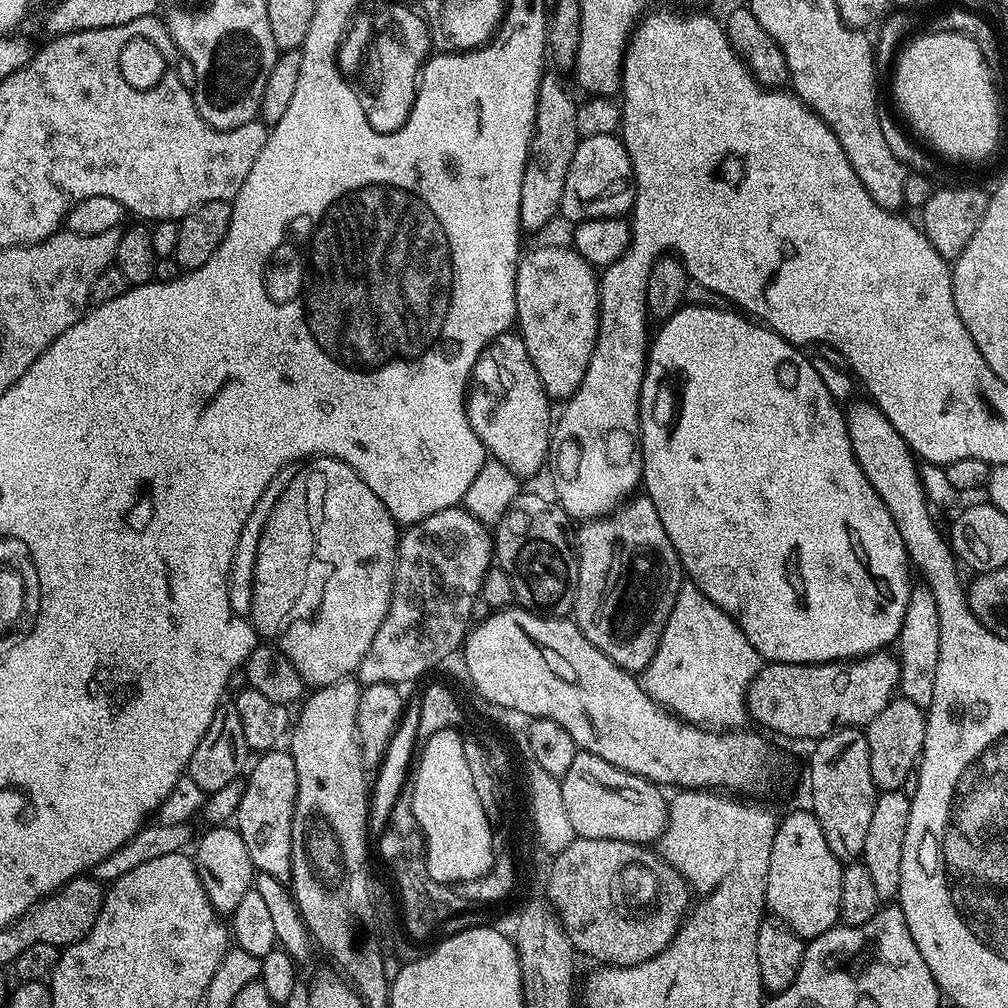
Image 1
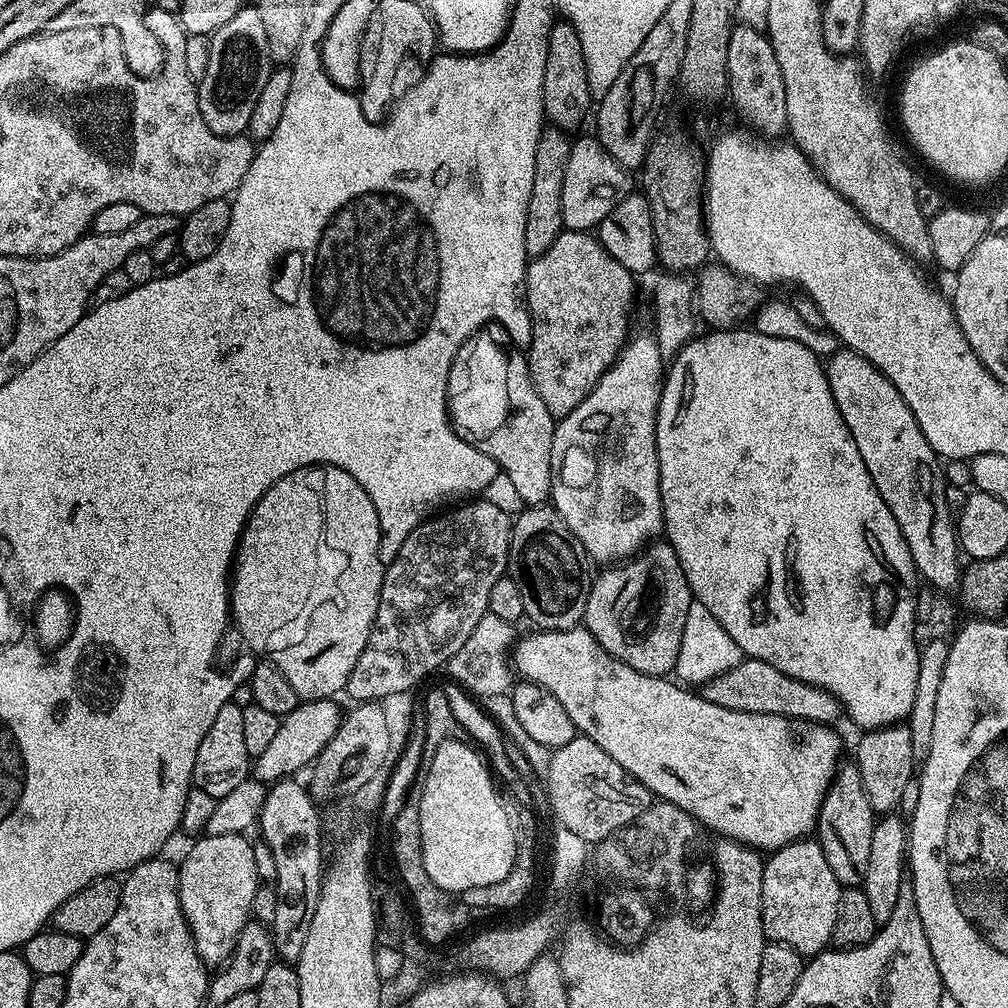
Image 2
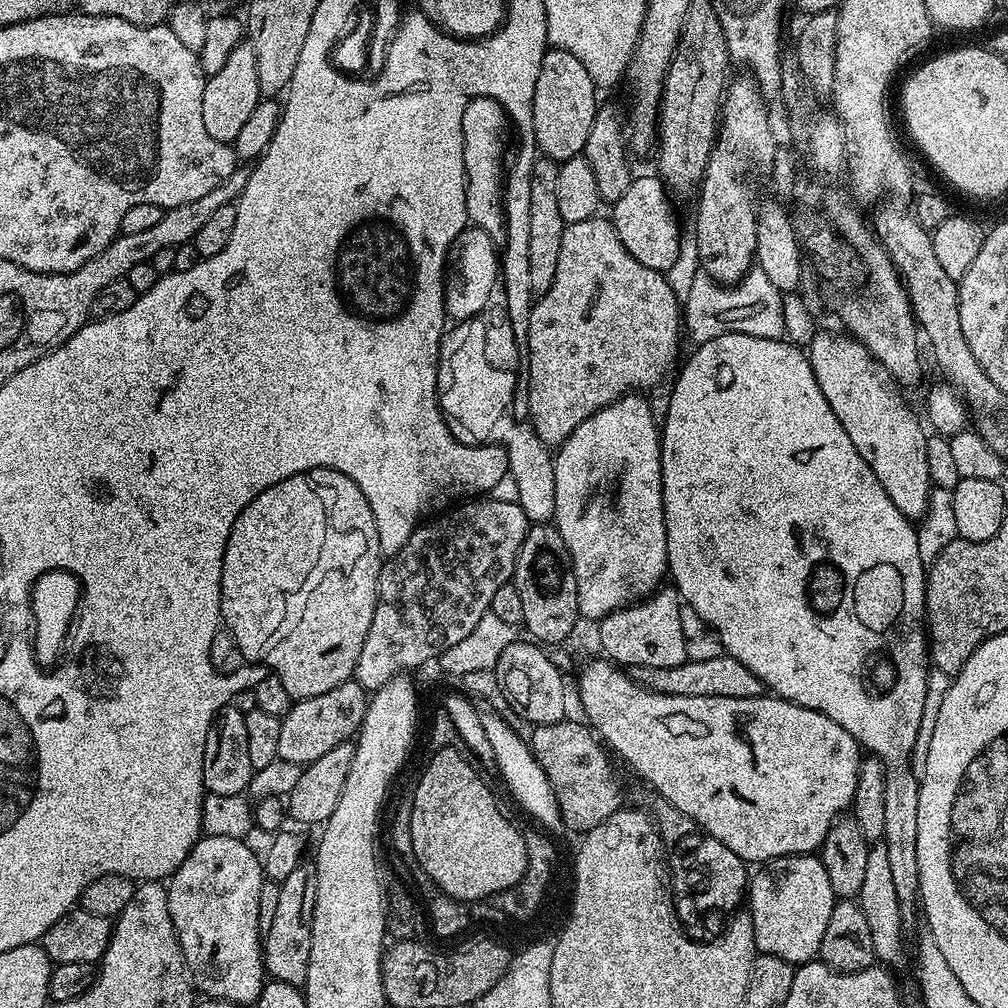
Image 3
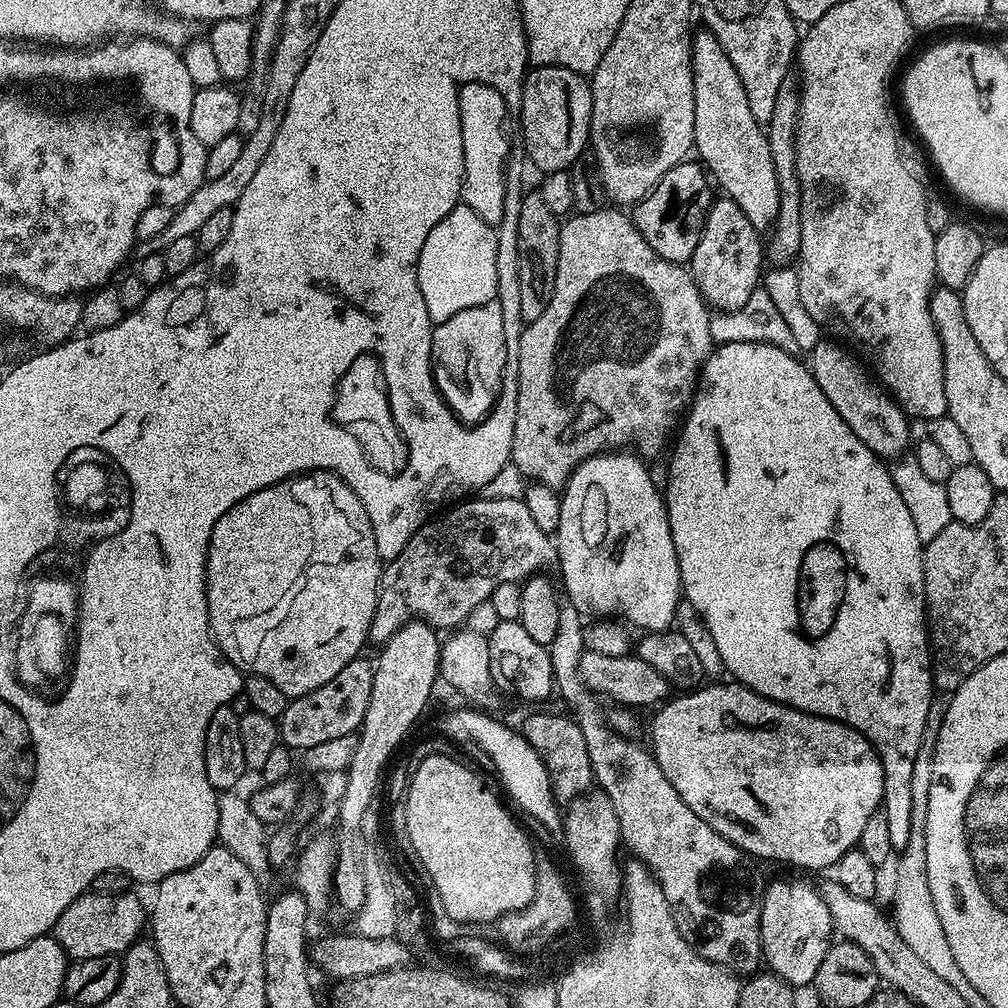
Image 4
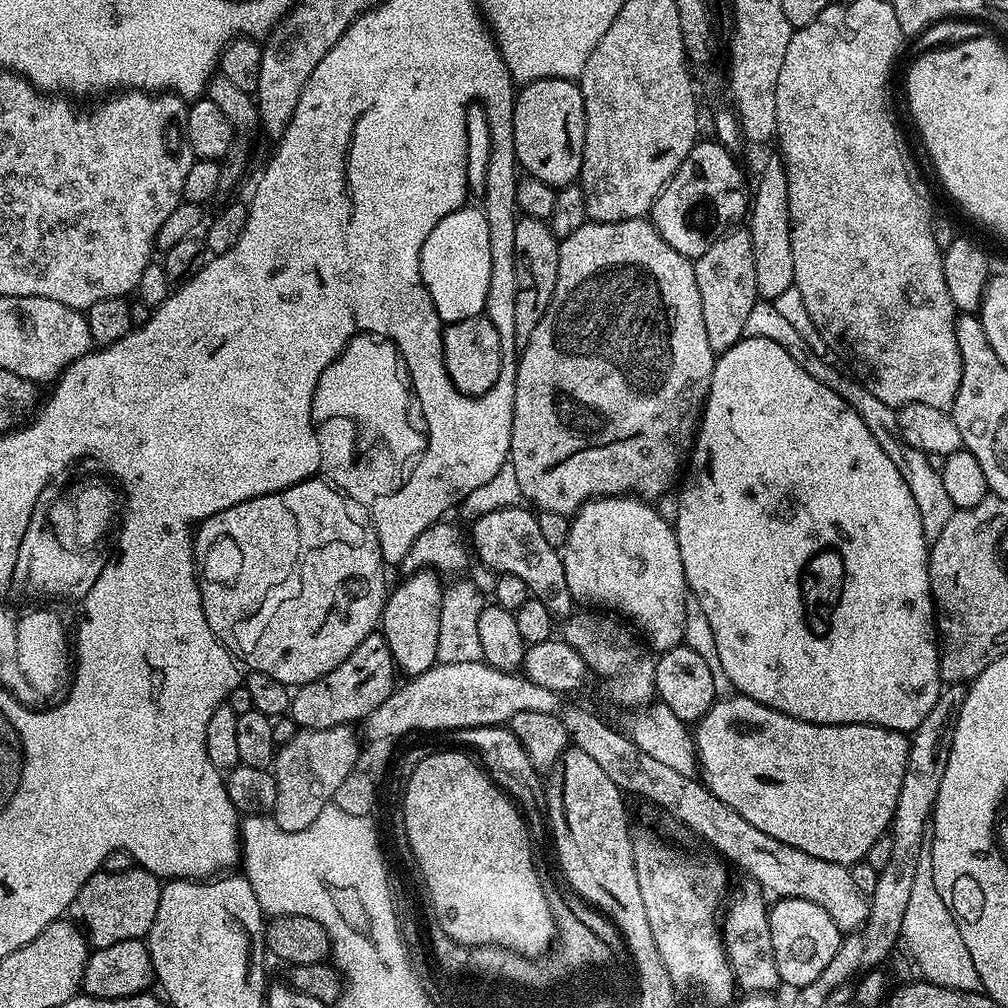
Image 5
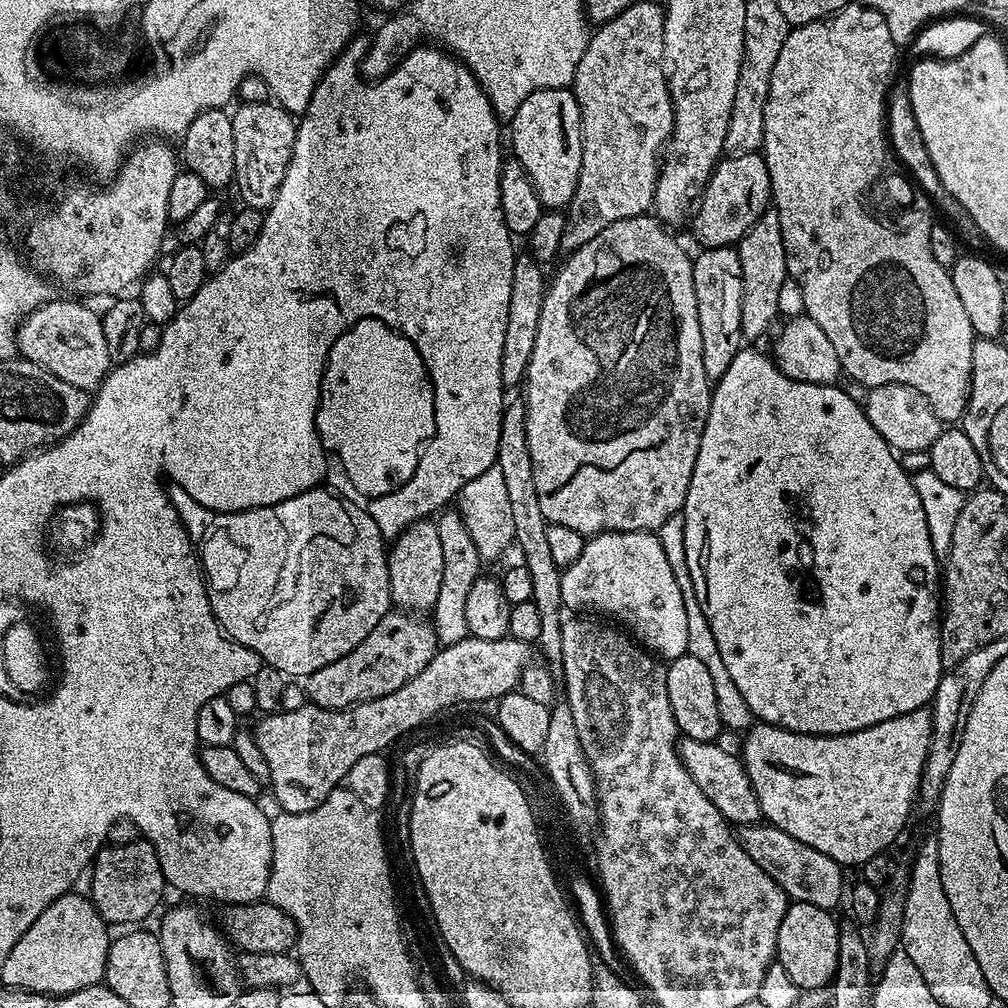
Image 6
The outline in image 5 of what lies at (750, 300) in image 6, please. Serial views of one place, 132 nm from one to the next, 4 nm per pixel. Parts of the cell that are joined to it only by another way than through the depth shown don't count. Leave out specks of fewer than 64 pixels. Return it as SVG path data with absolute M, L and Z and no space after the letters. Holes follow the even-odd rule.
M779 155L772 157L764 164L760 177L754 180L754 191L750 196L750 211L746 217L746 227L754 246L754 270L756 271L756 290L765 301L772 302L794 285L794 250L790 250L790 210L788 209L788 183L784 161Z

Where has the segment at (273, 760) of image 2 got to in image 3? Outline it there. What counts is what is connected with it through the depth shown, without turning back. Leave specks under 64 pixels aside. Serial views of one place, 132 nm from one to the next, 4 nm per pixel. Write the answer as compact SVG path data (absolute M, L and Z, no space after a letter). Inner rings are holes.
M353 678L342 682L342 686L334 686L334 690L326 690L326 694L295 701L280 721L279 759L307 766L322 758L322 754L330 754L334 746L351 741L360 731L369 699L366 689Z

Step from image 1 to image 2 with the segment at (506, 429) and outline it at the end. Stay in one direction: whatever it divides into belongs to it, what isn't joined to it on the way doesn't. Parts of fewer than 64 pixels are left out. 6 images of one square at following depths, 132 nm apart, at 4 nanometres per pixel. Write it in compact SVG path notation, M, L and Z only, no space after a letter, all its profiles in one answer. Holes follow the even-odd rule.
M481 330L475 332L472 336L468 337L464 341L462 347L458 350L458 354L454 358L454 362L450 366L450 378L448 379L448 406L450 414L458 414L458 412L451 412L453 410L460 410L462 418L466 420L460 420L455 427L459 429L461 433L464 433L470 424L470 428L474 430L467 439L471 440L472 445L478 450L482 450L482 454L486 454L490 458L494 458L497 469L506 474L506 478L510 478L511 484L518 490L518 495L524 499L525 505L528 506L540 506L545 503L551 497L552 494L552 439L554 438L554 430L556 424L554 423L554 417L550 414L550 410L546 410L546 402L542 402L542 398L534 400L534 410L530 408L530 412L526 410L524 414L524 426L516 426L516 410L522 410L522 408L508 408L508 412L504 412L502 420L500 420L500 426L512 426L512 430L504 430L502 428L496 432L496 434L486 434L482 438L474 438L476 430L482 432L480 424L472 422L468 418L468 412L464 414L466 410L466 398L464 398L464 382L466 380L474 380L478 382L478 378L484 374L484 362L486 360L492 360L492 362L500 362L500 356L502 356L502 343L500 344L500 352L498 350L498 344L490 344L488 340L488 330Z

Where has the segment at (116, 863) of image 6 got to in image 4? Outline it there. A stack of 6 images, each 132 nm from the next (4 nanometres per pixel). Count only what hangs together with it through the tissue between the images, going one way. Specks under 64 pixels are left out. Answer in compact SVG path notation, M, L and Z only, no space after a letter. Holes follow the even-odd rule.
M89 890L62 910L62 918L58 918L51 935L56 937L69 961L120 956L141 939L140 931L146 928L146 908L130 895Z

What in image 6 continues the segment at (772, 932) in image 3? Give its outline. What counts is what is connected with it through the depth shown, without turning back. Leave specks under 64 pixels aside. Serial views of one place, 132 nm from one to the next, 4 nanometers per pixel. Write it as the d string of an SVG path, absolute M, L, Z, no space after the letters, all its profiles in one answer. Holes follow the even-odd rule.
M789 903L786 914L782 918L782 926L778 926L778 942L776 943L776 960L790 974L791 980L801 990L810 988L827 988L831 985L838 966L838 934L840 924L832 917L833 913L827 908L819 908L813 904Z

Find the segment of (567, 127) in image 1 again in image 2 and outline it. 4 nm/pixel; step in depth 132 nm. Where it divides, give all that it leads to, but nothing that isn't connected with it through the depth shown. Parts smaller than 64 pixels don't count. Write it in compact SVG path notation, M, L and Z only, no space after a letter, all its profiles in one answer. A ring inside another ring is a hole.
M555 126L545 127L534 150L534 186L531 187L530 204L526 211L525 246L529 257L546 254L550 246L565 231L562 218L562 178L566 178L566 158L570 158L572 140L567 131Z

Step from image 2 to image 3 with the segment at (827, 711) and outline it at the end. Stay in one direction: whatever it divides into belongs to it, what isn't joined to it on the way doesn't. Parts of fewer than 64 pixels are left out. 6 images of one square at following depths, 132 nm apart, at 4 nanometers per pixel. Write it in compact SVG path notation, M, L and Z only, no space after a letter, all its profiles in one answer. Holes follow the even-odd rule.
M721 654L718 658L686 660L676 667L640 667L633 669L633 677L649 691L672 697L722 697L754 698L765 695L766 689L760 679L738 658Z

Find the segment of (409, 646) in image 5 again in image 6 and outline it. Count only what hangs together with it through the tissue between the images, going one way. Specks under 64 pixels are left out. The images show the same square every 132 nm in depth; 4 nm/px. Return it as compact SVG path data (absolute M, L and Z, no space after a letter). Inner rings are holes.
M431 519L414 522L391 541L387 553L393 605L409 614L424 614L433 609L442 577L441 539L438 538L435 523Z

